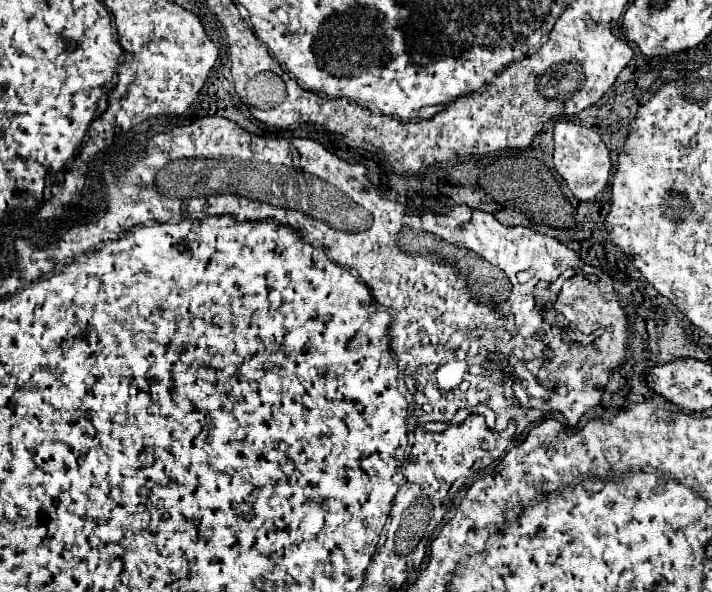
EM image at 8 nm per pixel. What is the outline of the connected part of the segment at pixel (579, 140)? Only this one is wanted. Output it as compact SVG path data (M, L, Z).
M557 122L553 130L555 138L555 148L553 148L553 162L569 190L575 194L575 198L583 202L595 202L597 196L607 188L609 184L609 170L611 170L611 160L609 160L609 150L601 136L591 130L577 126L573 122Z

